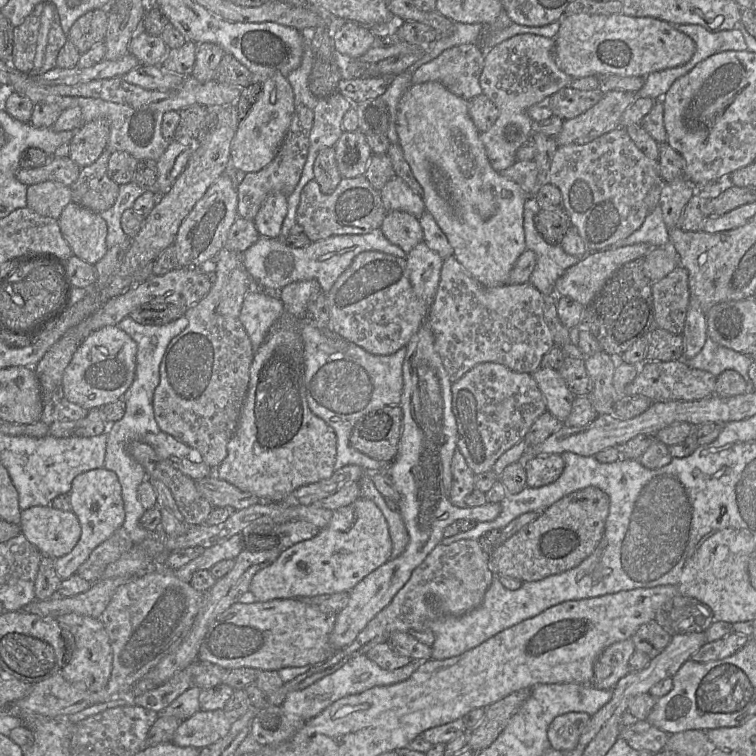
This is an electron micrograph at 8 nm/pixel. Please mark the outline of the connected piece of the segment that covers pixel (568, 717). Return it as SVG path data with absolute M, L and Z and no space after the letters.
M569 712L554 718L547 730L552 748L560 751L574 749L591 716L584 712Z

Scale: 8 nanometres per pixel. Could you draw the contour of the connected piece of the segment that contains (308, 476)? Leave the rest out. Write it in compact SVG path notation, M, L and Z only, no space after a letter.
M316 280L293 282L277 296L284 306L284 314L268 331L254 353L249 371L247 394L236 430L227 444L225 459L212 475L227 481L242 491L250 492L260 501L282 501L295 489L331 477L336 461L337 437L334 430L309 408L304 385L304 343L301 322L307 315L306 307L312 296L321 292Z

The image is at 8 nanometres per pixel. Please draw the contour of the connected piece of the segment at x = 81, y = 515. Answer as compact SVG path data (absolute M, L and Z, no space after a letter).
M98 468L79 474L72 481L69 498L71 511L76 515L81 527L81 536L70 553L54 561L55 570L61 580L77 573L91 552L120 528L125 519L122 489L113 471Z

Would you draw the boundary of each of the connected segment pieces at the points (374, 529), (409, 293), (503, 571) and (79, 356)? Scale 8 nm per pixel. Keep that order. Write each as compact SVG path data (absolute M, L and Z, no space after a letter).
M359 497L347 506L333 510L329 524L321 529L316 536L285 549L275 562L257 572L251 581L247 599L253 602L266 602L274 599L350 592L358 582L387 562L391 552L392 541L389 527L381 510L373 501Z
M377 251L359 254L326 293L326 297L331 330L374 355L390 355L406 347L419 328L426 324L430 308L411 286L406 257Z
M587 487L563 497L535 521L495 547L490 553L493 573L522 582L532 582L576 567L599 544L609 508L609 496L597 487Z
M116 325L90 333L64 370L62 387L65 397L86 410L101 408L121 399L134 380L136 354L136 342Z

